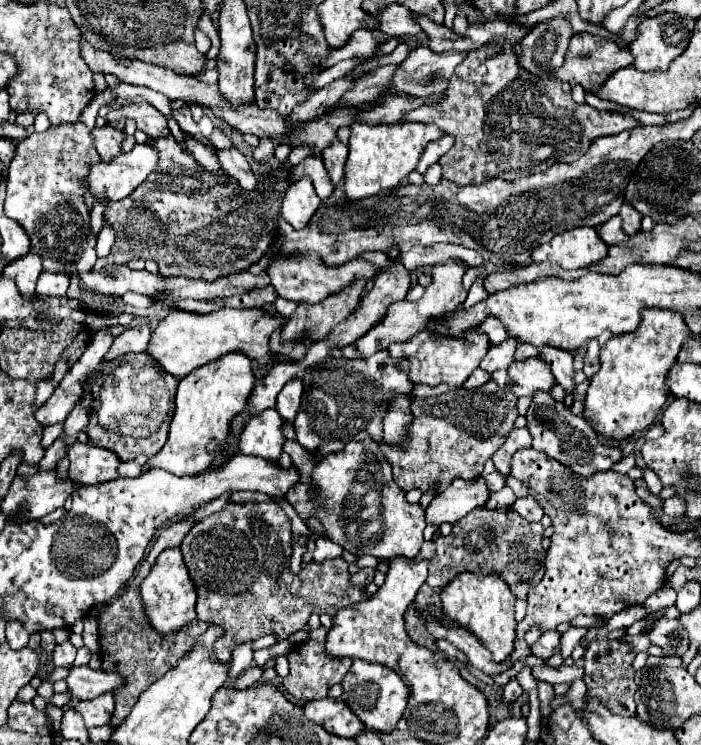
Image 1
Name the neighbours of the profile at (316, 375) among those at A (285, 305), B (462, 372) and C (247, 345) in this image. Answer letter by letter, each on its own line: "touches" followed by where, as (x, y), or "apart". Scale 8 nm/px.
A: apart
B: touches (399, 360)
C: apart

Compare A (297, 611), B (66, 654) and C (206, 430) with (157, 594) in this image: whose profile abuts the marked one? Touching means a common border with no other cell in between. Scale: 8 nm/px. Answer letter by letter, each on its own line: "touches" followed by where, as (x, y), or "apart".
A: touches (191, 579)
B: apart
C: apart

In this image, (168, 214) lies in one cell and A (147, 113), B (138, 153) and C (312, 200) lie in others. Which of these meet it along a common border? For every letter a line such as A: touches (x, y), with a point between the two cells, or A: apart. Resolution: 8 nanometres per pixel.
A: touches (159, 137)
B: touches (153, 146)
C: touches (283, 198)

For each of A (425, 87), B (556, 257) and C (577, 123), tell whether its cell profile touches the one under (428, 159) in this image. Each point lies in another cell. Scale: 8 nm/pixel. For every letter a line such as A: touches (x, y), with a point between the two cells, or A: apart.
A: apart
B: apart
C: touches (449, 148)

